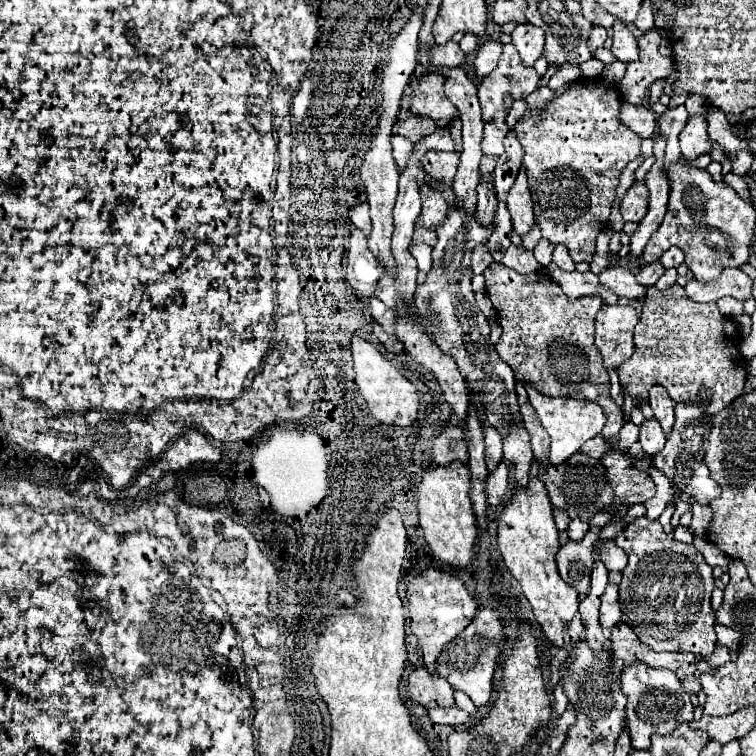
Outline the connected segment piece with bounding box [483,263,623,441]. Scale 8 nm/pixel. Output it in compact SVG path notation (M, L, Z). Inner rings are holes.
M491 263L485 271L485 289L503 329L495 349L499 357L513 369L515 379L535 387L549 397L577 397L593 401L605 411L605 427L601 435L615 439L623 427L621 407L609 395L609 375L603 357L595 347L595 315L601 299L569 299L547 277L521 275L501 263Z

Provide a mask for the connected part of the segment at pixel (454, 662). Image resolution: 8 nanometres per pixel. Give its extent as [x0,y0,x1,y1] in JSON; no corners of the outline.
[437,607,505,707]

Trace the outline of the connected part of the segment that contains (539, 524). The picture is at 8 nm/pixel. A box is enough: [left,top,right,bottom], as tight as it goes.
[497,461,579,647]

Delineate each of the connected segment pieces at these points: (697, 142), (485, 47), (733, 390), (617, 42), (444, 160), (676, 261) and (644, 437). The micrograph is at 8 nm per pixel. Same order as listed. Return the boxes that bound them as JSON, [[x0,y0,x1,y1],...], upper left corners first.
[[679,117,711,159],[473,41,501,83],[617,283,747,415],[611,19,639,63],[421,151,459,185],[659,247,685,269],[639,419,665,457]]

